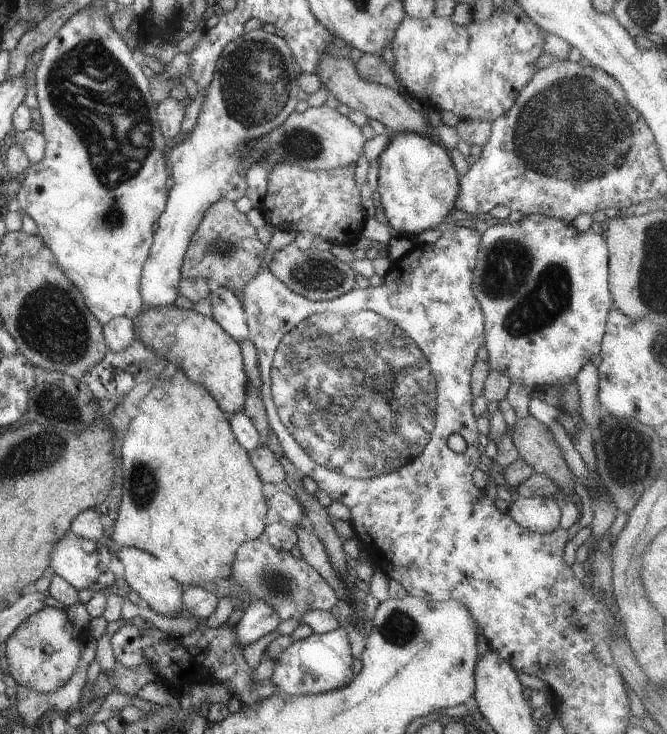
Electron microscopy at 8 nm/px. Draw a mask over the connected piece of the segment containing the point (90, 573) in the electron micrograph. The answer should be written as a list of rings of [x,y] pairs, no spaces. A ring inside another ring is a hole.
[[[66,535],[56,541],[49,552],[49,565],[54,575],[63,578],[75,590],[89,589],[92,592],[102,591],[107,586],[114,583],[113,572],[109,568],[109,561],[112,559],[108,548],[101,546],[96,541],[75,537],[73,539],[67,538]]]

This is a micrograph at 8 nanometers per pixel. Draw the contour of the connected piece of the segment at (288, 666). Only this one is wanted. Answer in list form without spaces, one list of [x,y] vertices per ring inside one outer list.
[[[343,627],[335,628],[329,633],[317,635],[312,633],[308,638],[291,642],[279,656],[274,660],[270,682],[277,690],[289,695],[307,695],[328,692],[346,686],[353,678],[351,671],[353,658],[350,654],[350,647]]]

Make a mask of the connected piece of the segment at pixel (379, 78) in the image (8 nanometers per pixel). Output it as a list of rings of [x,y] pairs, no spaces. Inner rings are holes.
[[[364,53],[354,64],[356,76],[367,83],[374,83],[399,93],[399,85],[391,68],[383,62],[380,55]]]

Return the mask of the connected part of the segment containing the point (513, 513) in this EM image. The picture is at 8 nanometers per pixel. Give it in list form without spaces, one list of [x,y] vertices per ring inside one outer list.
[[[518,497],[506,514],[518,526],[538,534],[556,530],[560,522],[560,508],[552,497]]]

